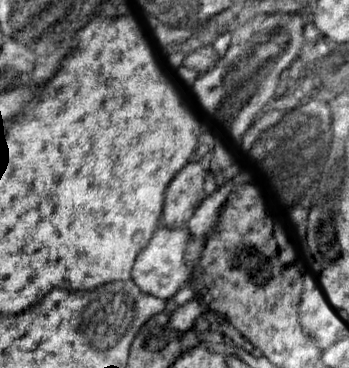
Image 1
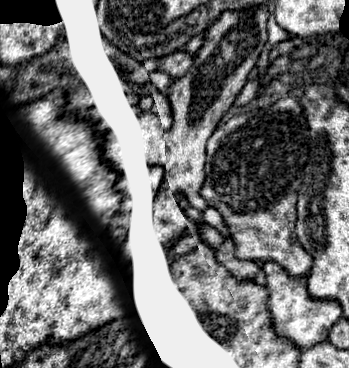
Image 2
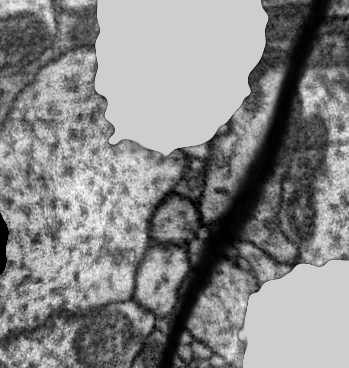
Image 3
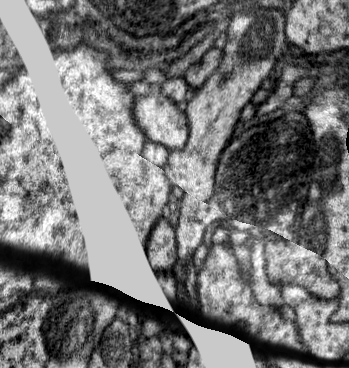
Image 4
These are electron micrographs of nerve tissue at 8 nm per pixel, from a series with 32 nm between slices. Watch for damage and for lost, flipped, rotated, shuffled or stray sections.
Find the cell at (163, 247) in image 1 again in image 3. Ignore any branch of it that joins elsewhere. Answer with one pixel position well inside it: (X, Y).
(164, 268)

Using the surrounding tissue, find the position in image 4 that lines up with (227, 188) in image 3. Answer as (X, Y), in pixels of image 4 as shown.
(197, 215)

